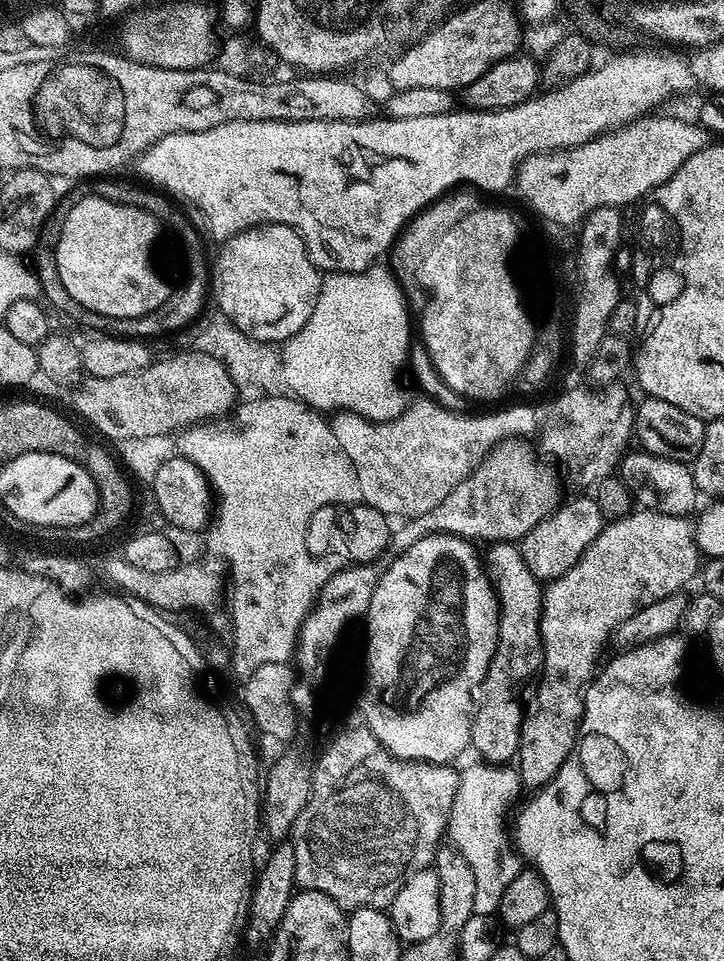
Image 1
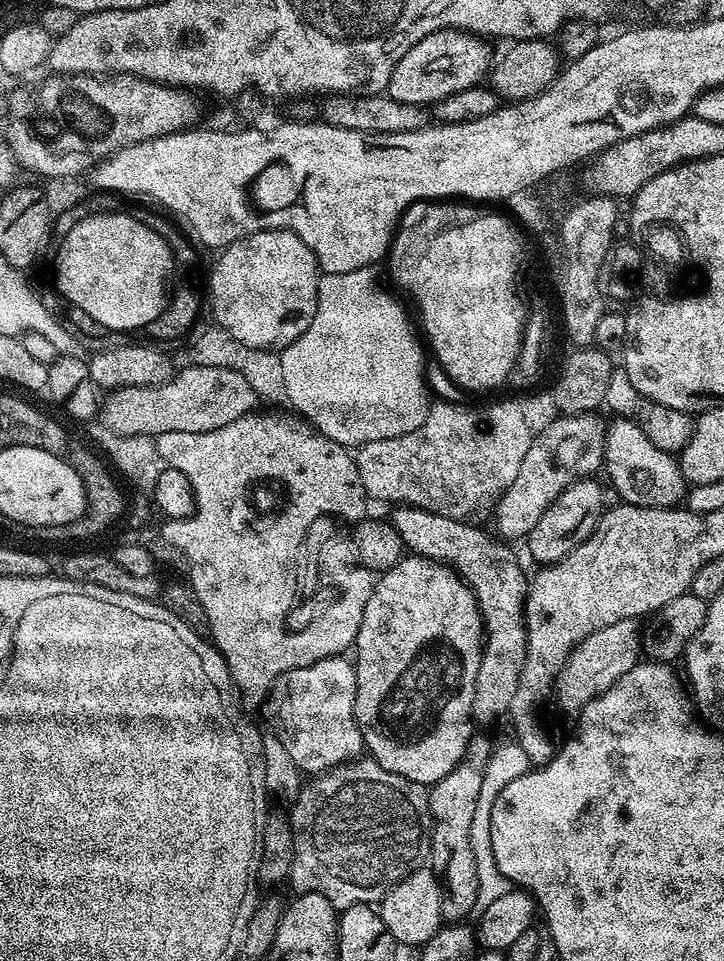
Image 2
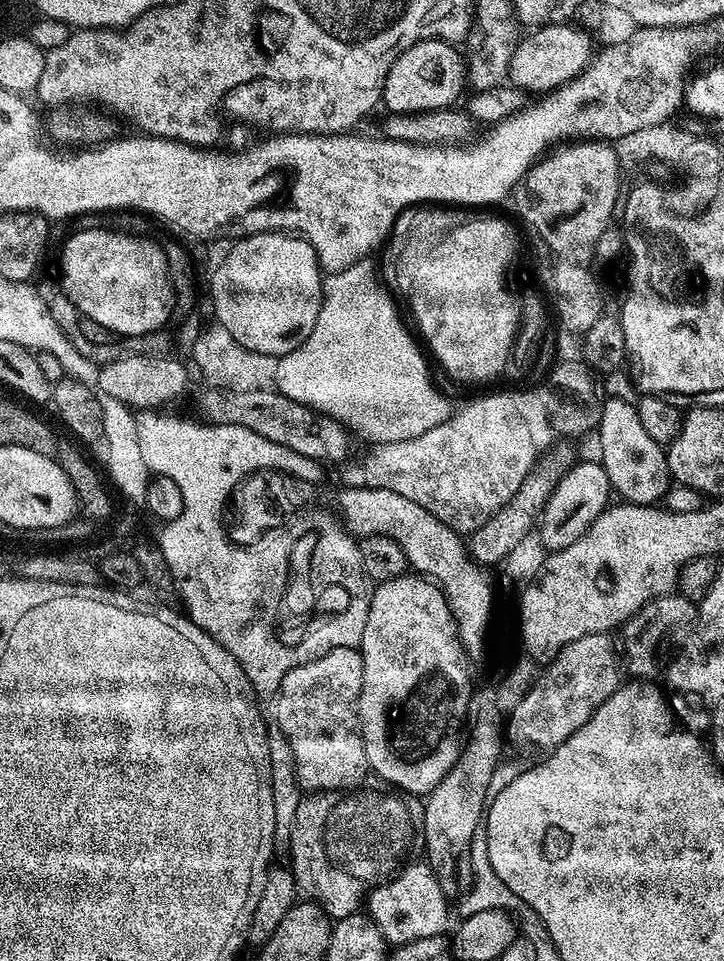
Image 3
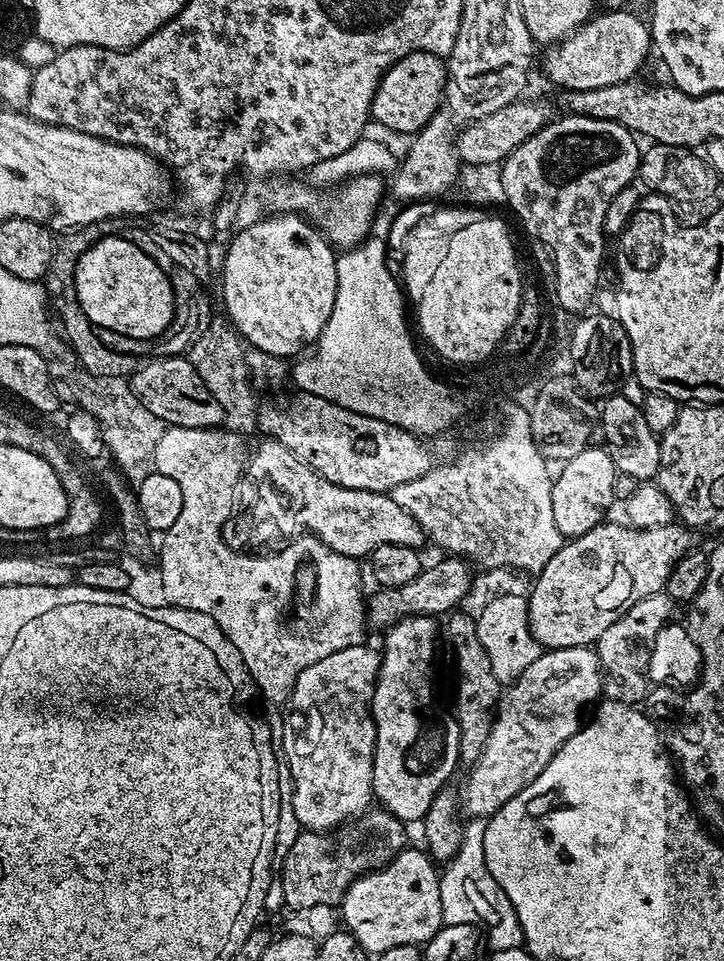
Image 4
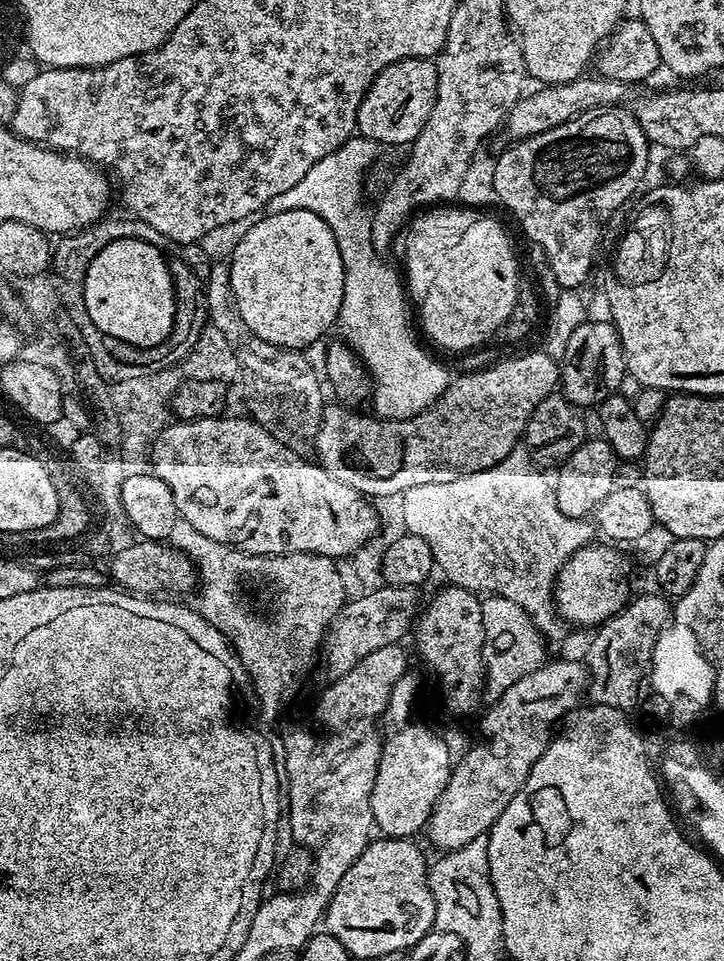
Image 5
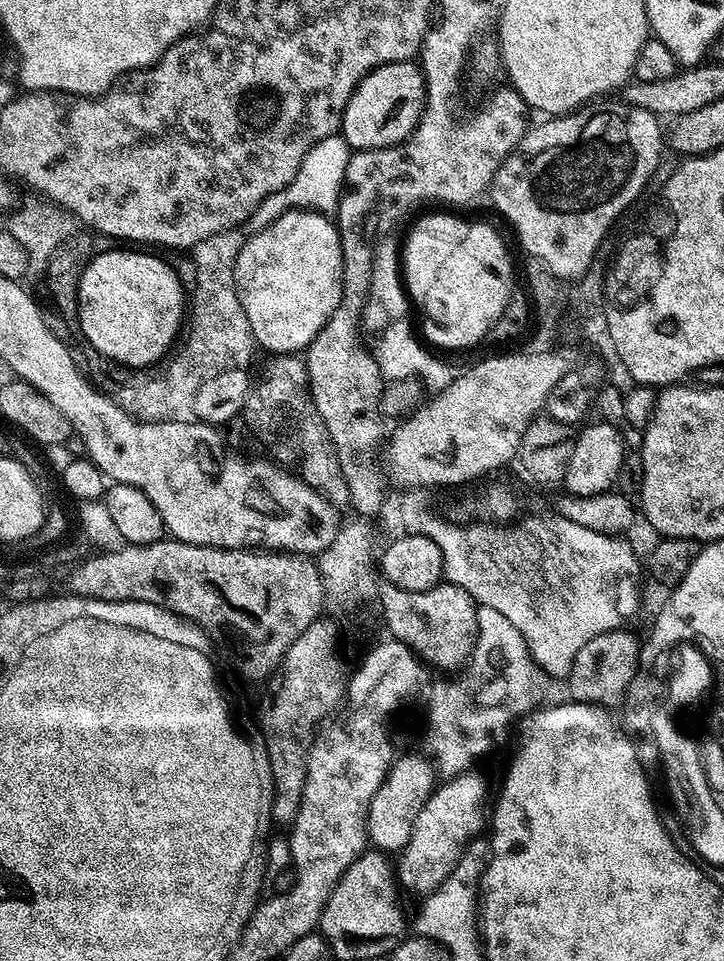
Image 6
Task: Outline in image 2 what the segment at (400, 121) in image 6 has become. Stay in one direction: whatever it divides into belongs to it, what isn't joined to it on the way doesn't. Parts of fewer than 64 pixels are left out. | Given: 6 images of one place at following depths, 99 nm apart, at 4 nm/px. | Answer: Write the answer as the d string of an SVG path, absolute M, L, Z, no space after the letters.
M443 28L422 38L414 46L410 46L410 50L406 50L406 54L402 54L402 58L394 66L386 95L398 102L431 106L442 98L450 98L454 94L458 94L458 90L466 90L470 86L481 83L489 75L490 65L494 60L483 43L487 44L479 35L465 32L459 28Z

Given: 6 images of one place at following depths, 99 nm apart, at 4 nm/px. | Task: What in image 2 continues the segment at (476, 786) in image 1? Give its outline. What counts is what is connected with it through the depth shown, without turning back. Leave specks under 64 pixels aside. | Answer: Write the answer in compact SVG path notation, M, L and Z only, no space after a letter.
M515 742L509 744L497 743L492 749L490 758L486 762L483 772L480 773L478 786L478 800L474 802L474 818L470 821L470 847L474 850L474 863L478 866L478 902L477 909L484 909L494 902L494 898L502 898L502 894L510 891L508 879L500 873L494 862L494 846L490 846L490 810L494 810L494 798L514 782L522 774L530 770L526 754L522 746Z

